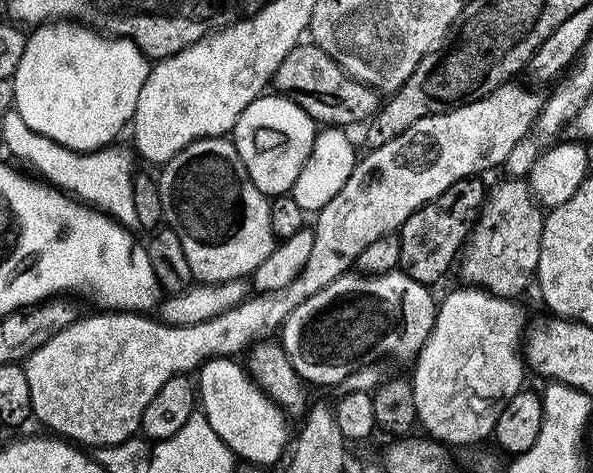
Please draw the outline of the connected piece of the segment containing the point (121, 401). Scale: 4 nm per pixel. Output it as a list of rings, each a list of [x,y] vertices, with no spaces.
[[[513,80],[507,81],[477,102],[461,104],[446,112],[418,119],[396,138],[390,139],[381,147],[370,149],[367,156],[362,155],[356,161],[345,186],[316,213],[312,253],[309,254],[302,273],[289,286],[271,292],[254,293],[233,310],[227,310],[217,318],[181,327],[171,324],[163,324],[161,327],[160,321],[150,315],[126,310],[99,310],[96,311],[96,316],[84,315],[74,320],[54,340],[36,348],[35,353],[25,361],[34,419],[39,419],[45,427],[52,428],[47,430],[56,437],[66,438],[76,445],[92,448],[91,450],[112,448],[115,444],[123,444],[132,439],[142,429],[143,415],[149,402],[153,402],[157,390],[161,390],[161,386],[165,386],[169,378],[194,373],[206,360],[217,356],[229,358],[240,355],[241,350],[246,351],[253,343],[270,337],[267,335],[273,331],[276,333],[289,314],[305,302],[306,298],[316,296],[329,282],[346,275],[352,269],[356,257],[371,242],[387,233],[398,231],[408,217],[431,203],[433,198],[439,197],[453,182],[478,175],[483,169],[504,165],[513,147],[534,129],[545,99],[543,94],[515,83],[517,82]]]

